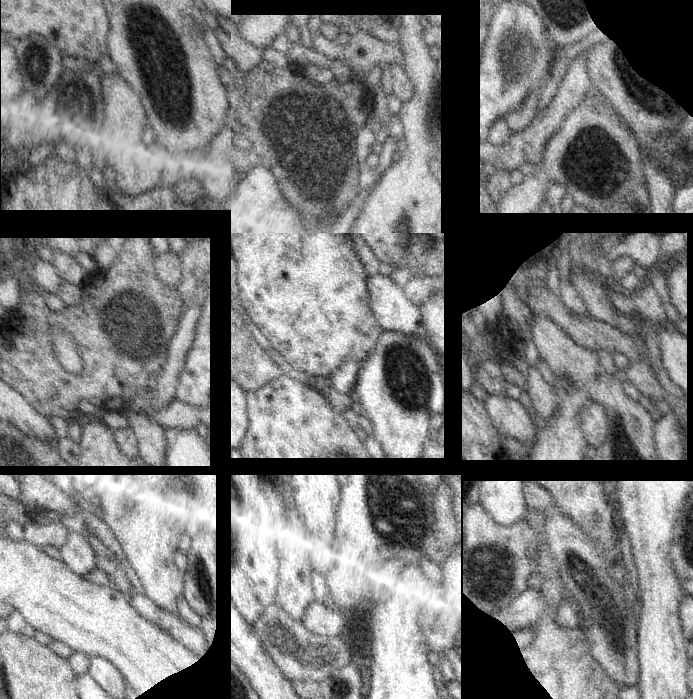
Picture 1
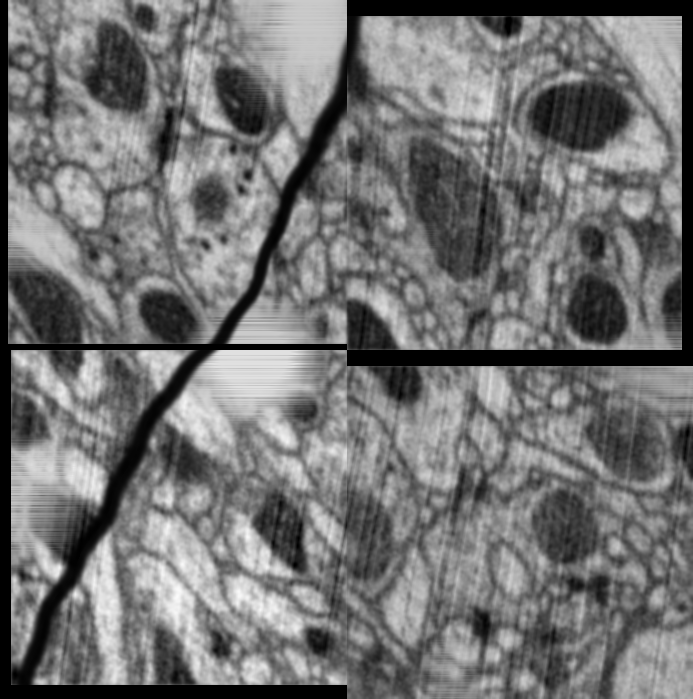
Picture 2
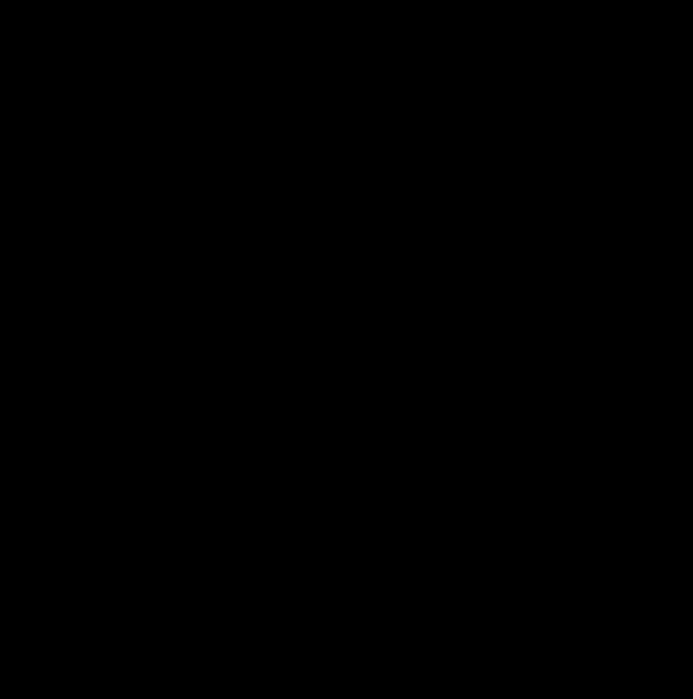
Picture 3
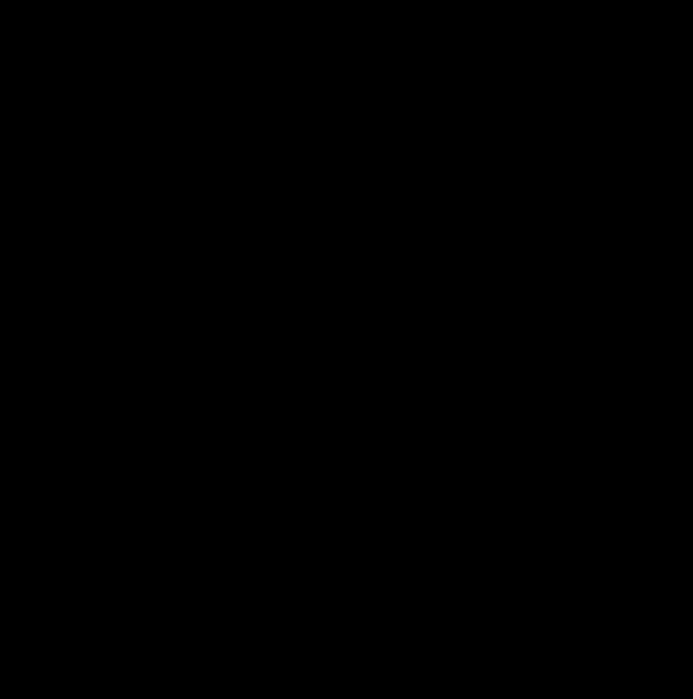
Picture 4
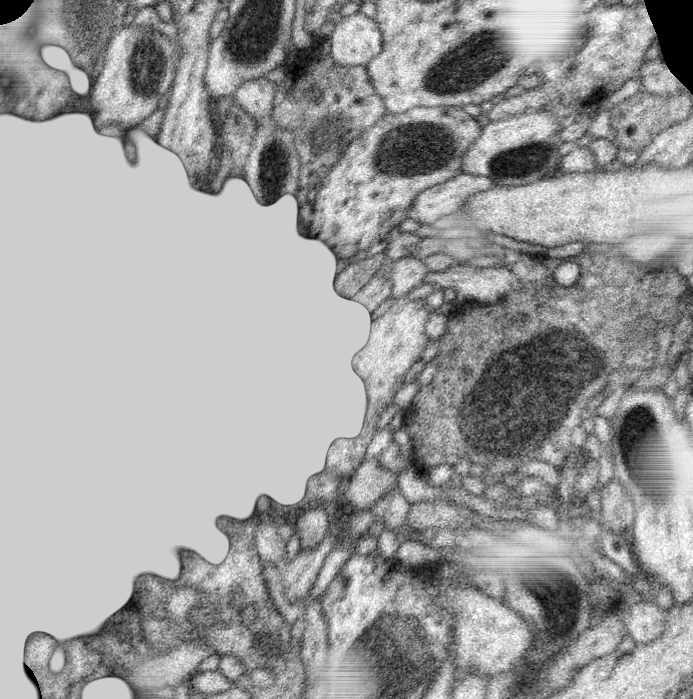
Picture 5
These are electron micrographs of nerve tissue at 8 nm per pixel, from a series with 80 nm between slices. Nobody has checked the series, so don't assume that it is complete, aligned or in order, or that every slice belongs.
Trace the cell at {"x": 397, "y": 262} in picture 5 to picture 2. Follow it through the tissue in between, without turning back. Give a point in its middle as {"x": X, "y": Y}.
{"x": 345, "y": 250}

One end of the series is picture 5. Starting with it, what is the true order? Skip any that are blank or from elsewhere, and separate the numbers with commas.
5, 2, 1

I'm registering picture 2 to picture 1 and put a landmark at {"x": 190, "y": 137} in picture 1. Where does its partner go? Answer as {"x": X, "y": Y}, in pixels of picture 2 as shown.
{"x": 347, "y": 291}

